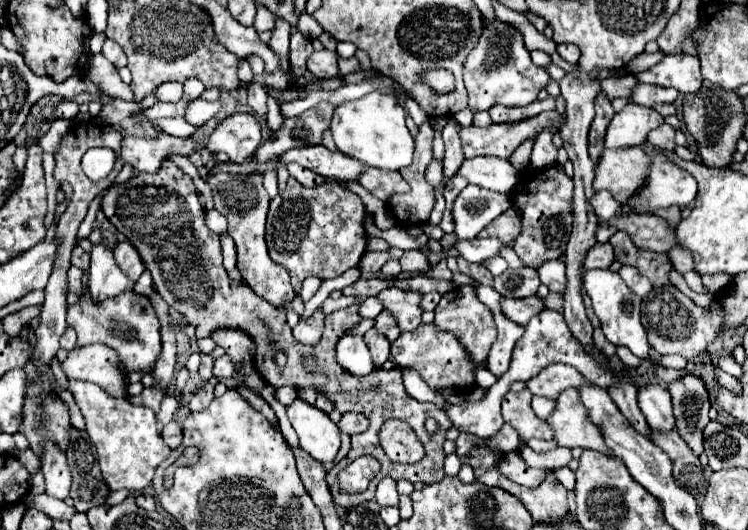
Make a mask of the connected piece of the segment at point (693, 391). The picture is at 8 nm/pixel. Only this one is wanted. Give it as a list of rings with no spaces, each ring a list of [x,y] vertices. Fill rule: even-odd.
[[[683,376],[669,384],[669,392],[673,398],[673,414],[675,428],[679,436],[687,442],[687,446],[695,452],[695,456],[703,454],[703,428],[709,422],[709,394],[705,384],[697,376]]]

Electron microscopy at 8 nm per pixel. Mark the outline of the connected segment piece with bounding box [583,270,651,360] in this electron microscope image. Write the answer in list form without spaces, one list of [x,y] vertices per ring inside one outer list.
[[[587,270],[583,274],[583,286],[593,302],[593,310],[601,322],[605,338],[615,346],[627,346],[637,358],[651,360],[651,346],[647,342],[647,332],[641,324],[641,298],[623,282],[617,272],[611,270]]]

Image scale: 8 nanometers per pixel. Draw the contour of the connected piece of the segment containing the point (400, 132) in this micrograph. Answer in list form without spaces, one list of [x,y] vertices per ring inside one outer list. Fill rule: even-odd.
[[[371,92],[355,102],[345,102],[337,106],[331,122],[331,132],[339,152],[345,156],[357,158],[367,166],[381,170],[401,170],[413,162],[413,136],[405,126],[407,110],[399,102],[395,94]],[[343,106],[349,108],[349,116],[345,116]],[[345,124],[345,126],[339,126]]]

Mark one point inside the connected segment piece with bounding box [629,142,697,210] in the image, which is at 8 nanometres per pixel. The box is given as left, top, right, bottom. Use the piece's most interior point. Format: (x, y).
(667, 185)

